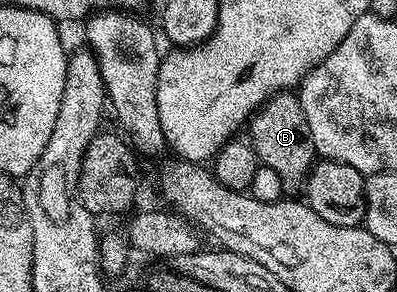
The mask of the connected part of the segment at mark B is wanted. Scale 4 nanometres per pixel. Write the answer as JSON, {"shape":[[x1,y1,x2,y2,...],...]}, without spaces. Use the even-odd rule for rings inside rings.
{"shape":[[290,90,275,92,250,117,248,135,252,146,256,146,259,165,279,175,283,193,301,193,306,187,310,171,314,169,316,153,312,130,308,130,308,118,304,118,304,106,300,106,297,95]]}

